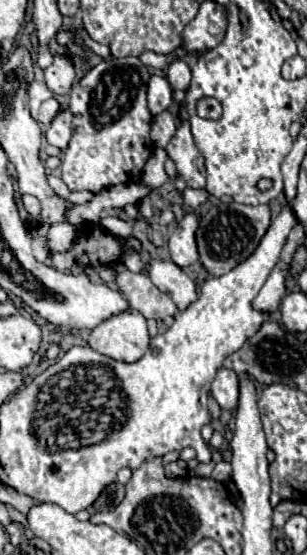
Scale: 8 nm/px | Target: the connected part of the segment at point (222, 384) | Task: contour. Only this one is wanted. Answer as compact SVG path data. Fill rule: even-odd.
M219 369L211 383L211 395L221 409L235 409L239 403L239 377L231 369Z

